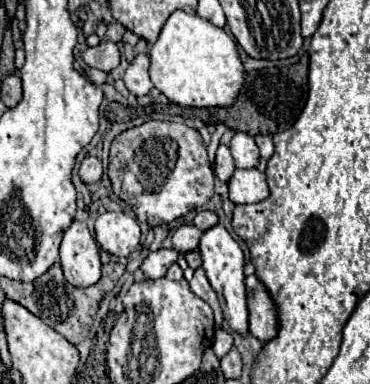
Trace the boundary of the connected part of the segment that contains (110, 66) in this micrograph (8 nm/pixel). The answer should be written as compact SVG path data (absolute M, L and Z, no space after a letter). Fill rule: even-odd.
M100 42L96 48L86 48L84 52L80 52L80 58L92 66L92 68L98 68L98 70L104 70L104 72L110 72L114 70L118 64L120 64L120 48L116 42Z

